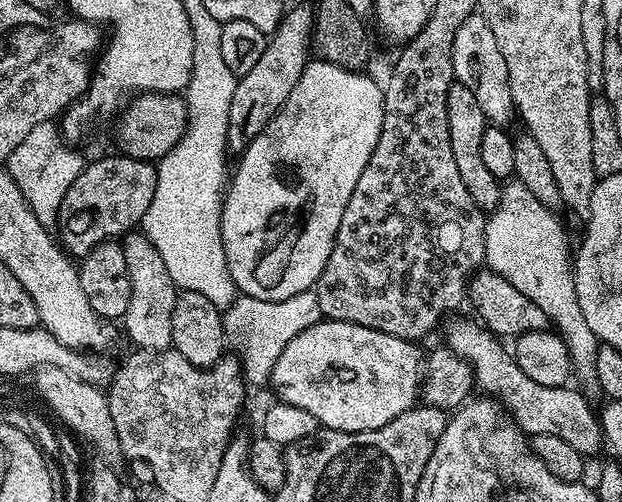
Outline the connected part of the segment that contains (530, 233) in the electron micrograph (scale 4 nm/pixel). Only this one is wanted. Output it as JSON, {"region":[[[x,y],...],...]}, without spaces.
{"region":[[[517,180],[507,181],[502,186],[500,204],[486,220],[485,265],[508,280],[516,292],[524,292],[532,304],[544,308],[553,329],[566,342],[573,369],[590,380],[594,376],[594,361],[600,343],[592,328],[588,328],[584,312],[580,312],[574,291],[572,248],[566,244],[566,234],[554,214],[557,213],[551,207],[540,204],[540,200],[532,200],[532,192],[528,192],[524,184]]]}

